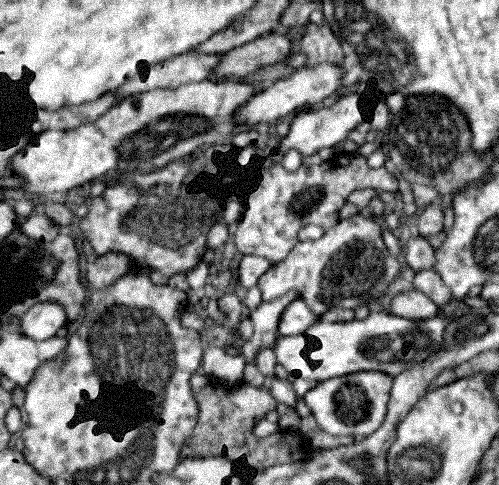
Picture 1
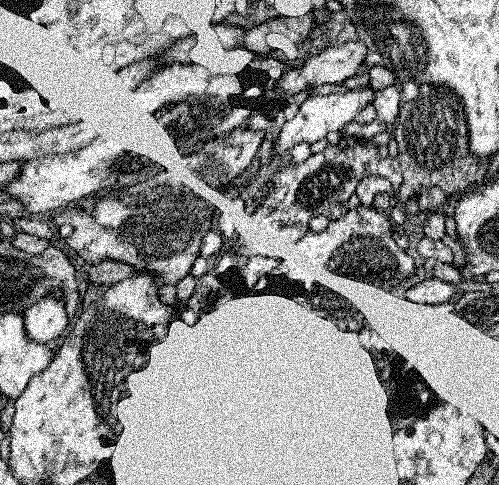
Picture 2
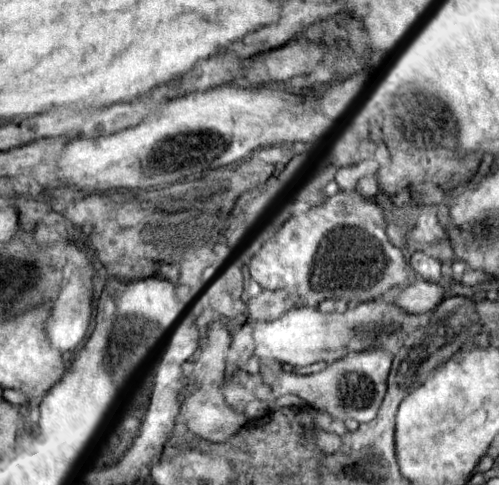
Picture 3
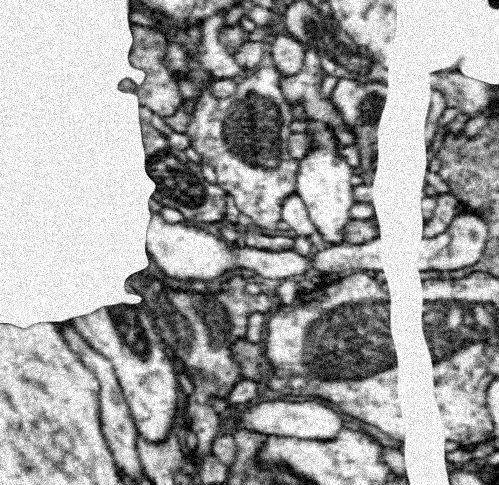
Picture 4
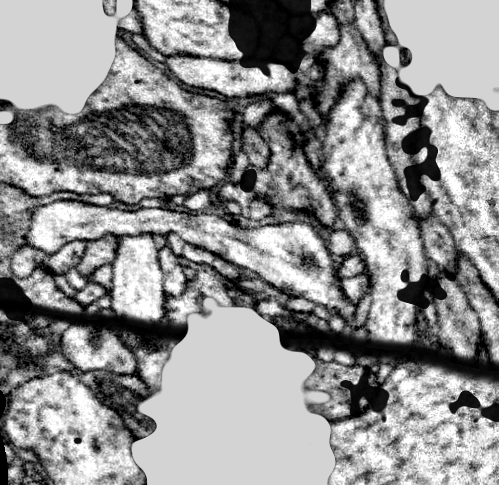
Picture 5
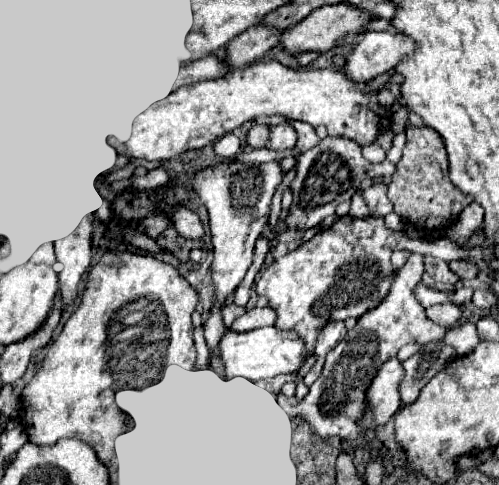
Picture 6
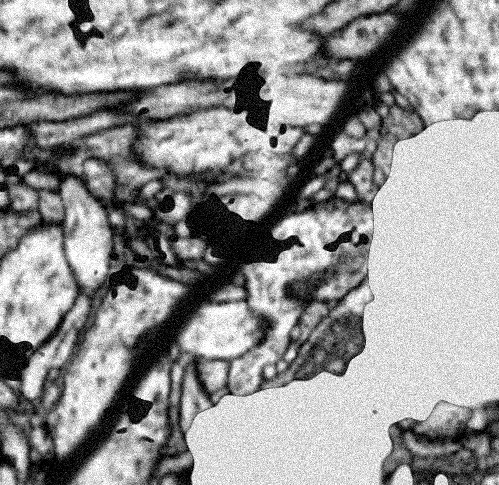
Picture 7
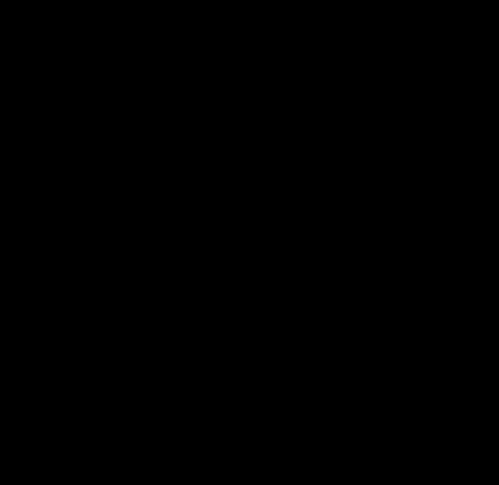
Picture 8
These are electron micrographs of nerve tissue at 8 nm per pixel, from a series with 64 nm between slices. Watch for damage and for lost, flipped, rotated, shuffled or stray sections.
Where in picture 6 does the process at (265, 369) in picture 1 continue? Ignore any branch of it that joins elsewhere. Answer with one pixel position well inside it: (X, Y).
(336, 402)

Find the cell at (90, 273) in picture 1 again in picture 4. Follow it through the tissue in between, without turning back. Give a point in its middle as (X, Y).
(244, 352)

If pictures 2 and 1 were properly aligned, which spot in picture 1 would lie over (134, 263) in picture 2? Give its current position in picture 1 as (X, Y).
(143, 250)

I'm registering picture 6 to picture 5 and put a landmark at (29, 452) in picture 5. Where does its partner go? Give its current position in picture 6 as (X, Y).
(471, 466)

